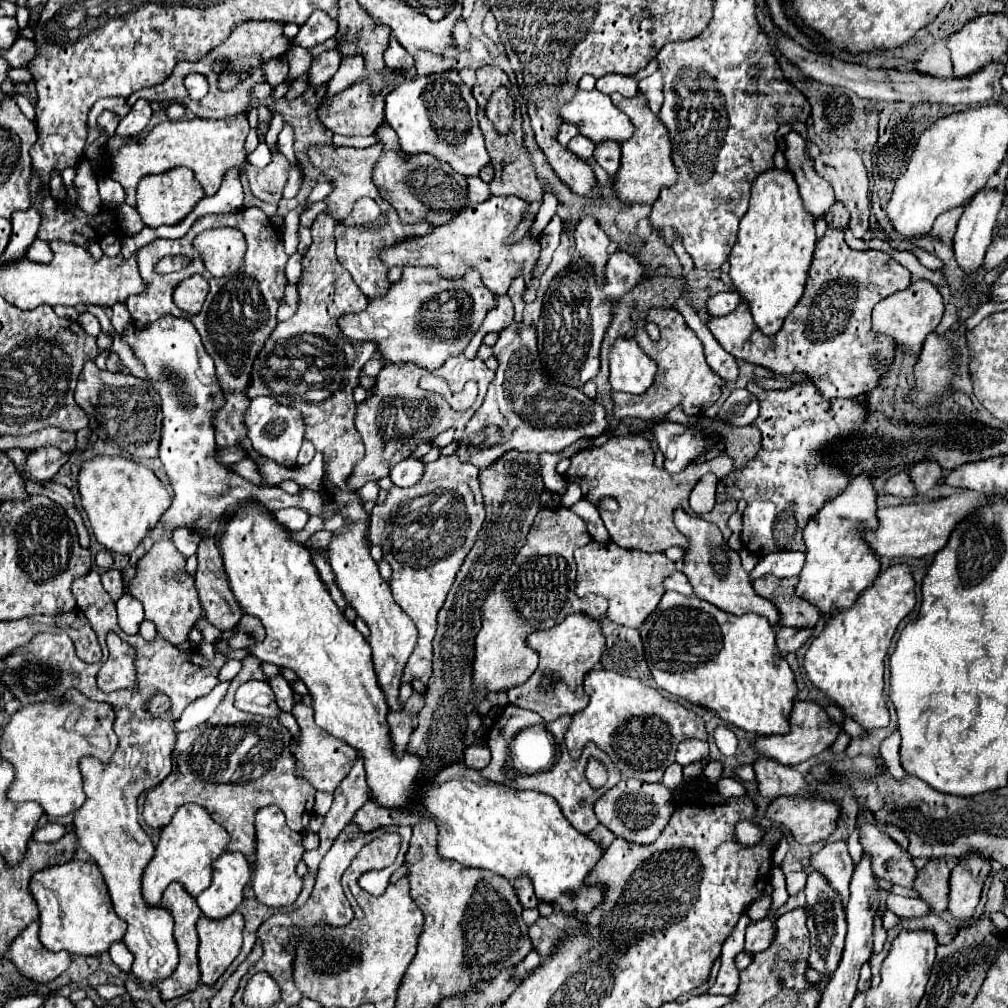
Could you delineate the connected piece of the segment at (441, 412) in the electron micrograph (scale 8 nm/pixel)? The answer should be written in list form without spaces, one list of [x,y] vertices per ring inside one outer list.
[[[480,360],[478,368],[476,368],[476,382],[478,382],[480,394],[478,394],[476,402],[472,404],[472,408],[468,412],[454,412],[442,396],[418,388],[418,380],[424,374],[426,374],[426,370],[422,370],[418,366],[386,366],[378,374],[378,380],[372,388],[374,394],[356,408],[354,426],[362,436],[366,454],[354,466],[352,476],[348,478],[350,490],[362,488],[368,480],[384,478],[390,472],[392,456],[398,452],[398,448],[414,450],[418,444],[422,444],[426,440],[432,440],[434,436],[438,436],[446,428],[454,428],[454,430],[462,432],[466,422],[472,418],[472,414],[480,408],[480,404],[484,400],[484,394],[488,390],[488,384],[494,378],[494,372],[486,368],[484,360]]]

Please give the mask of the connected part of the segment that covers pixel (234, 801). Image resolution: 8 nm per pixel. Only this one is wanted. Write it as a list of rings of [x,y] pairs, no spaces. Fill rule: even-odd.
[[[246,656],[242,660],[242,668],[230,682],[228,694],[216,708],[214,716],[188,732],[176,732],[172,772],[162,784],[150,790],[144,800],[142,816],[150,828],[164,828],[180,804],[194,802],[206,808],[212,820],[226,828],[230,834],[230,842],[226,846],[228,852],[242,852],[250,856],[254,854],[256,810],[276,804],[282,806],[288,828],[294,832],[304,832],[308,826],[316,790],[294,774],[294,756],[290,752],[292,734],[286,728],[280,730],[278,720],[246,714],[232,704],[236,688],[248,680],[266,680],[264,672],[260,670],[260,660],[254,656]],[[234,732],[242,734],[234,738]]]

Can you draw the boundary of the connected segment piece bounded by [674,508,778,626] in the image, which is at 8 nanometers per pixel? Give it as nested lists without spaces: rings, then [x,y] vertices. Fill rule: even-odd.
[[[682,508],[674,510],[674,524],[676,528],[688,538],[688,548],[684,550],[684,574],[688,576],[694,594],[714,606],[718,606],[724,612],[730,612],[734,616],[742,616],[748,612],[760,614],[774,622],[778,622],[778,610],[774,610],[772,602],[766,602],[766,598],[758,596],[748,580],[748,572],[740,564],[738,552],[734,552],[726,540],[722,538],[720,528],[714,522],[708,522],[696,514],[688,514]]]

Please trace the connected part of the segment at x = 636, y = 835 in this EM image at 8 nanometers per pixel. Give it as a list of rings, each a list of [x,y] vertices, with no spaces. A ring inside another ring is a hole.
[[[620,780],[614,788],[606,790],[594,802],[594,814],[598,816],[600,824],[606,826],[616,838],[634,842],[634,844],[652,844],[660,832],[664,830],[666,822],[670,820],[672,812],[676,810],[672,792],[664,784],[648,784],[642,780]]]

